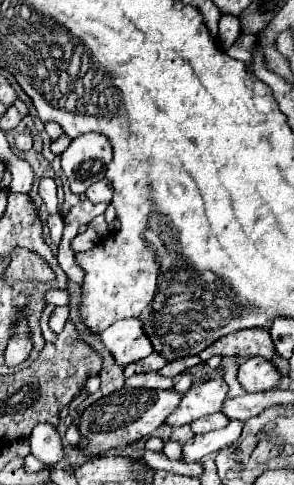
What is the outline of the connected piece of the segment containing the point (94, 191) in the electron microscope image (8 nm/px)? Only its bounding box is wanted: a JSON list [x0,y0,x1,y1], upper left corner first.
[85,179,113,203]

